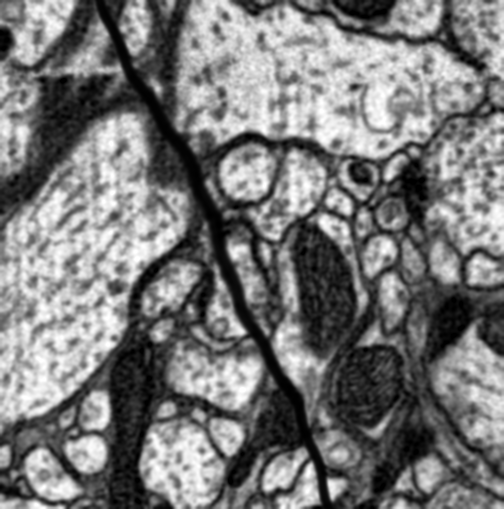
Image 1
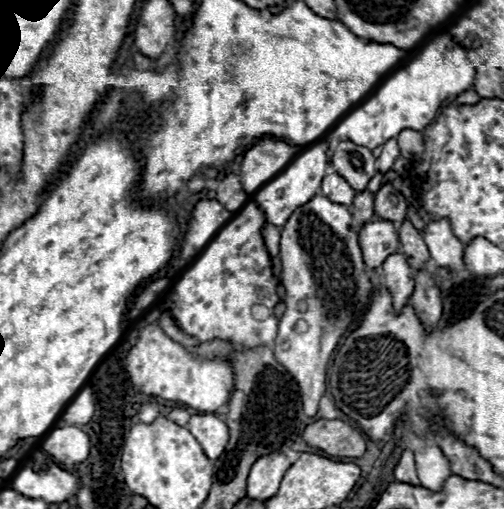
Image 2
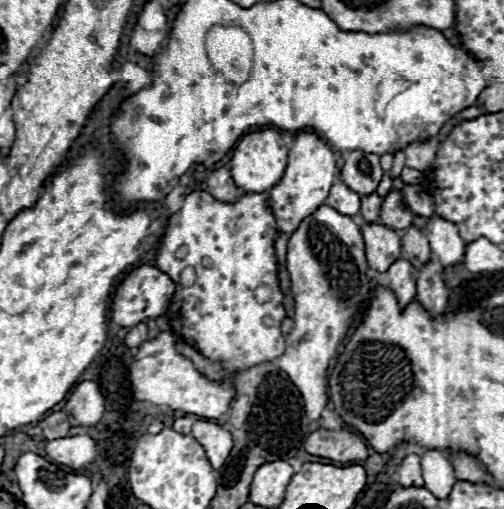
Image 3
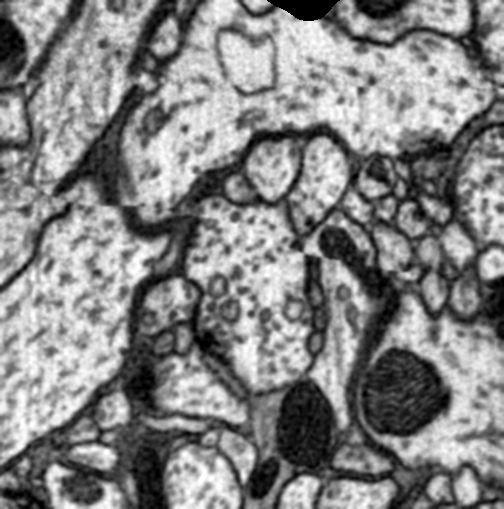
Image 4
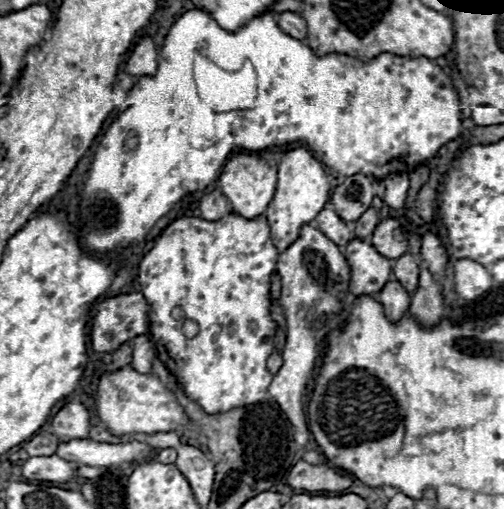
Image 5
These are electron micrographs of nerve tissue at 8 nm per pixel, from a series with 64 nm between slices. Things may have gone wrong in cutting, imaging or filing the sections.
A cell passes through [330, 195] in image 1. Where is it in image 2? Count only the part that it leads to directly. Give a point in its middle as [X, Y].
[333, 187]

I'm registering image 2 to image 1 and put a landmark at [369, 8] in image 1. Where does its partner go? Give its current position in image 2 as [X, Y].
[391, 17]

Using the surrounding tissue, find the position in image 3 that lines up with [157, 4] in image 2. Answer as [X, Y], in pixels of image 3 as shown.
[152, 0]

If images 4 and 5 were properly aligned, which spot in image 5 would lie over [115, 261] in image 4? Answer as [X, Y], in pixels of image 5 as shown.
[75, 276]

